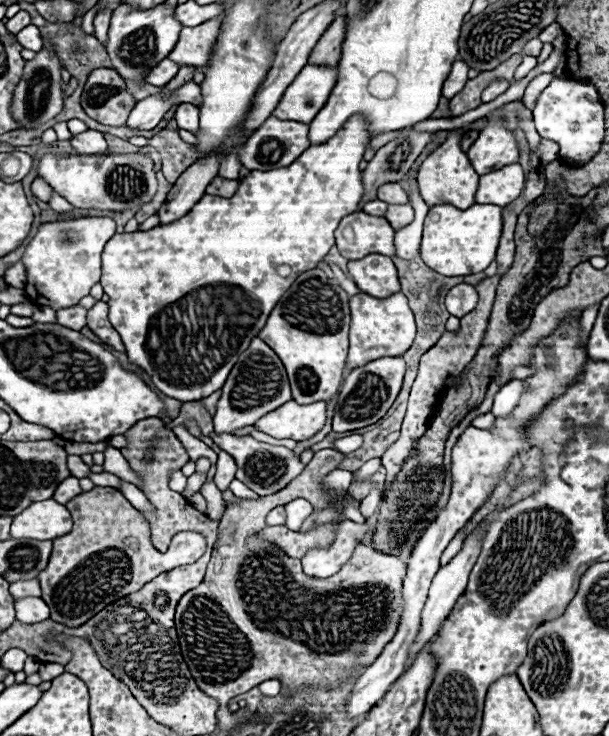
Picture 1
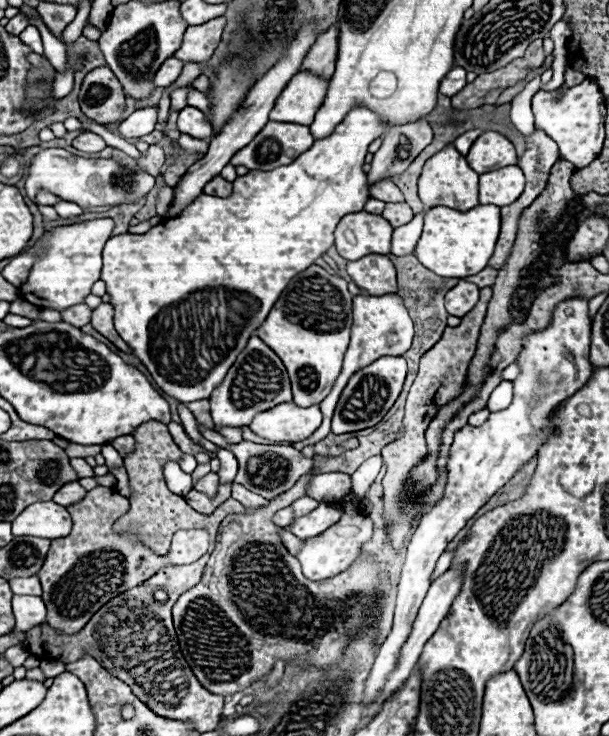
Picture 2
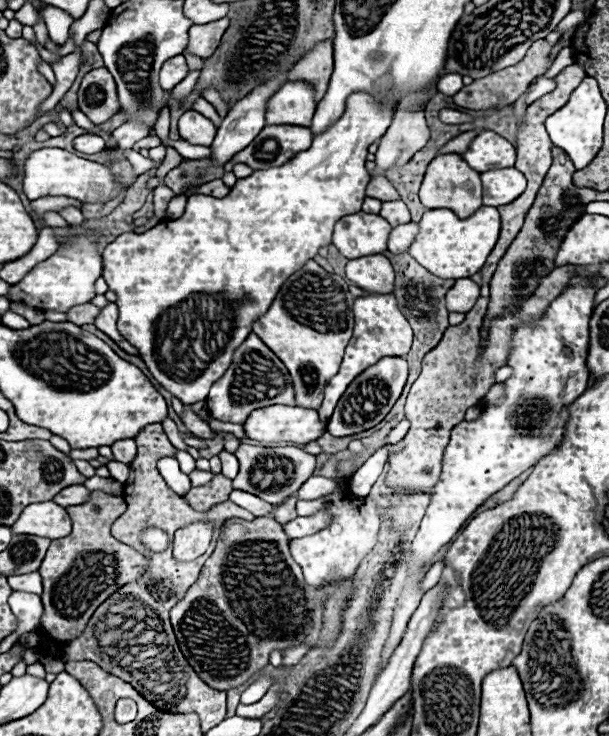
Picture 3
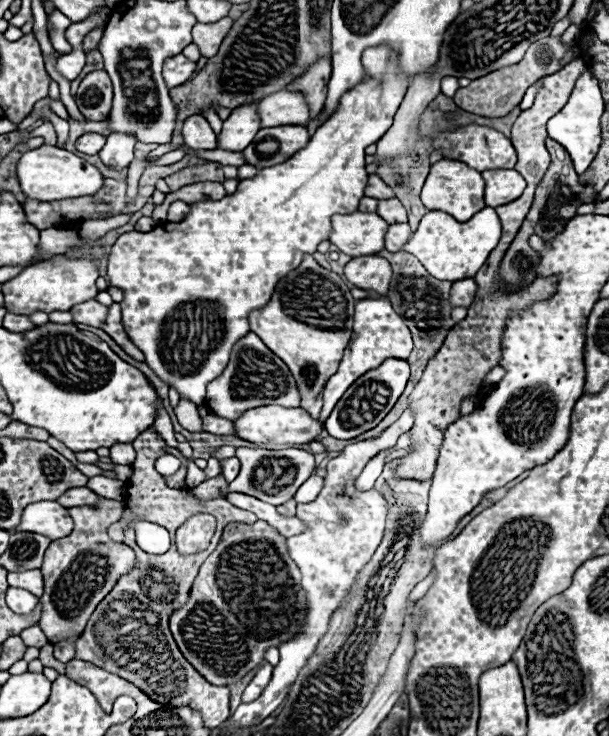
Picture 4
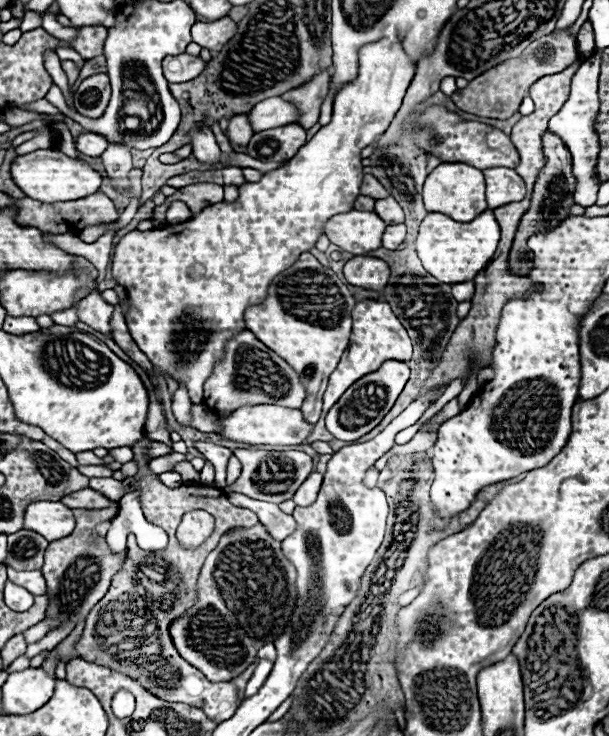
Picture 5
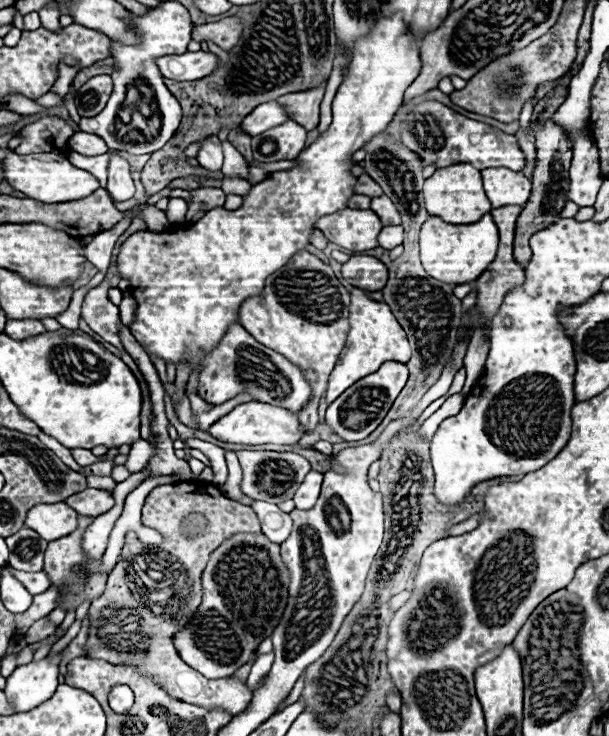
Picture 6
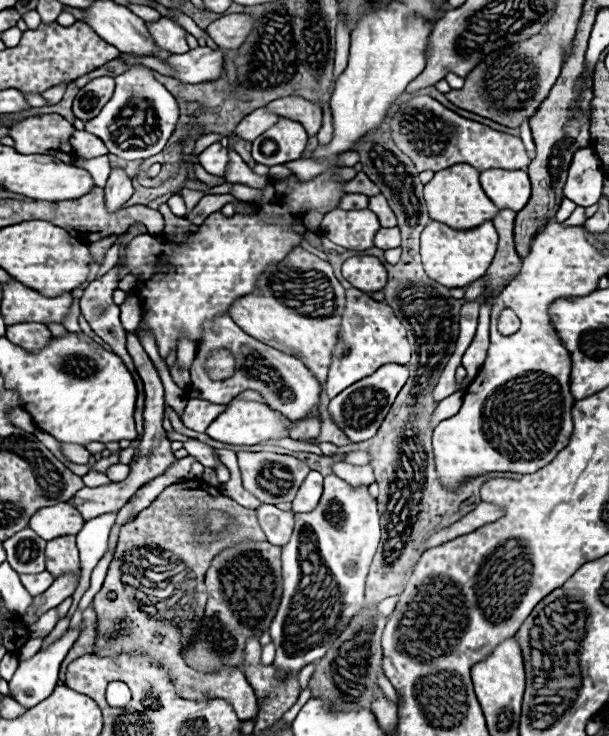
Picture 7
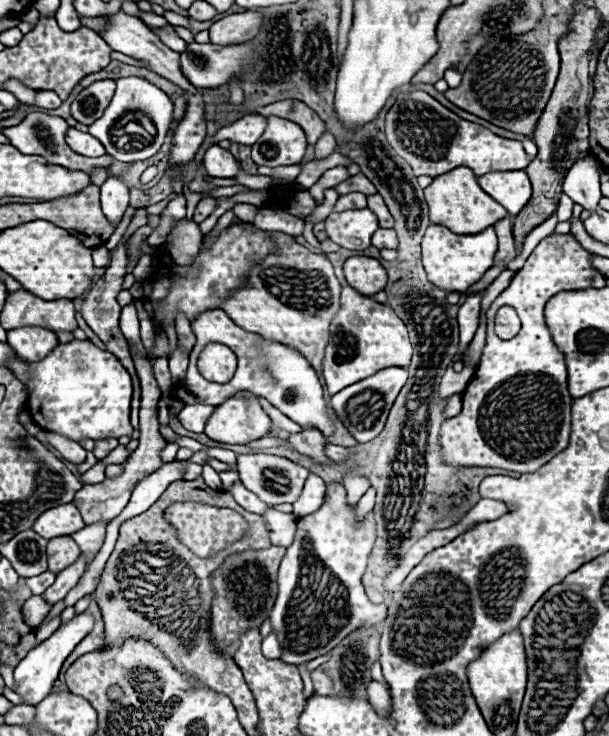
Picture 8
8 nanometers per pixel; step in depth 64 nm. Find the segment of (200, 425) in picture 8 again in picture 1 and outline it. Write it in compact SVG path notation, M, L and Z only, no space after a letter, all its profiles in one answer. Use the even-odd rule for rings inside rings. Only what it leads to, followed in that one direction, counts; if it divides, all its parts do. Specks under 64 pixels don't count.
M354 114L338 130L338 134L334 134L330 140L322 142L322 146L310 146L290 166L266 170L266 172L250 172L248 176L240 178L240 186L238 186L238 190L232 198L220 198L220 196L204 194L190 208L190 212L186 216L170 222L170 226L164 224L164 226L156 226L148 232L114 234L108 240L108 244L102 252L102 286L104 286L104 292L110 296L110 302L108 302L110 304L110 322L116 328L116 332L122 336L122 342L126 346L126 354L128 354L130 362L140 366L150 376L150 380L154 382L154 386L162 394L176 398L180 402L192 402L192 400L202 400L202 398L210 396L212 392L220 390L222 384L226 382L232 366L238 362L238 356L248 348L250 340L254 336L258 336L258 330L262 330L262 326L266 324L266 318L268 318L270 310L278 304L278 298L282 298L282 294L290 288L294 278L298 278L298 274L302 274L302 270L310 270L310 268L318 266L320 260L324 260L328 250L334 246L334 230L338 228L340 220L344 216L356 212L358 202L364 196L360 162L362 162L362 156L364 156L368 142L370 142L370 130L368 130L366 124L368 122L362 114ZM192 292L194 292L194 310L188 310L186 306L190 304L188 298L190 298Z

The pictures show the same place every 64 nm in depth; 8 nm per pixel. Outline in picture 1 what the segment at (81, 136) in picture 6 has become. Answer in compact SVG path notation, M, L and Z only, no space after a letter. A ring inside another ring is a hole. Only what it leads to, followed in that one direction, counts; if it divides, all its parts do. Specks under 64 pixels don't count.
M86 130L82 134L76 134L70 140L70 144L78 154L100 154L108 148L104 134L98 132L98 130Z

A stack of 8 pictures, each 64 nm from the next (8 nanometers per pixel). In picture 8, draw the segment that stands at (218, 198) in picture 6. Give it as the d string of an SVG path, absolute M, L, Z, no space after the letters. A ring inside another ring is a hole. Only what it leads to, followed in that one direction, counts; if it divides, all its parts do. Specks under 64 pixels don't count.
M202 198L200 202L198 202L198 206L196 206L196 212L194 212L194 222L202 222L202 220L206 220L210 214L212 214L212 210L216 208L216 200L214 198Z

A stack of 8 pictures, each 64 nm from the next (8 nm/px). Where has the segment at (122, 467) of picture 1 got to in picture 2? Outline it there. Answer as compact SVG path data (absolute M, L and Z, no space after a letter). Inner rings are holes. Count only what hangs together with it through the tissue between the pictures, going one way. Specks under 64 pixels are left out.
M110 444L102 446L101 454L106 458L106 466L108 466L108 468L112 468L112 466L122 466L120 454L118 454Z

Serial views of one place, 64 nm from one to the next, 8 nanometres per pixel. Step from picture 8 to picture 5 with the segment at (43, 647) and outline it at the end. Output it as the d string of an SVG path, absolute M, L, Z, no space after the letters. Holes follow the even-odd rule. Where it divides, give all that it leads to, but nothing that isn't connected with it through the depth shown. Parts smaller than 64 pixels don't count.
M26 668L8 674L2 686L2 706L6 714L30 714L52 698L56 678L46 674L44 668Z

